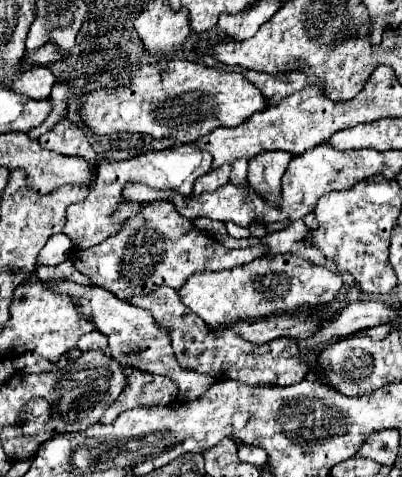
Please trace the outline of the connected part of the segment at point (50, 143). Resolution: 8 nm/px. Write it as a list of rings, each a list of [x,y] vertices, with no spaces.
[[[63,118],[51,132],[43,134],[39,138],[41,148],[57,148],[63,156],[81,156],[89,160],[89,164],[97,164],[97,154],[91,148],[87,136],[81,128],[69,122],[69,118]]]

